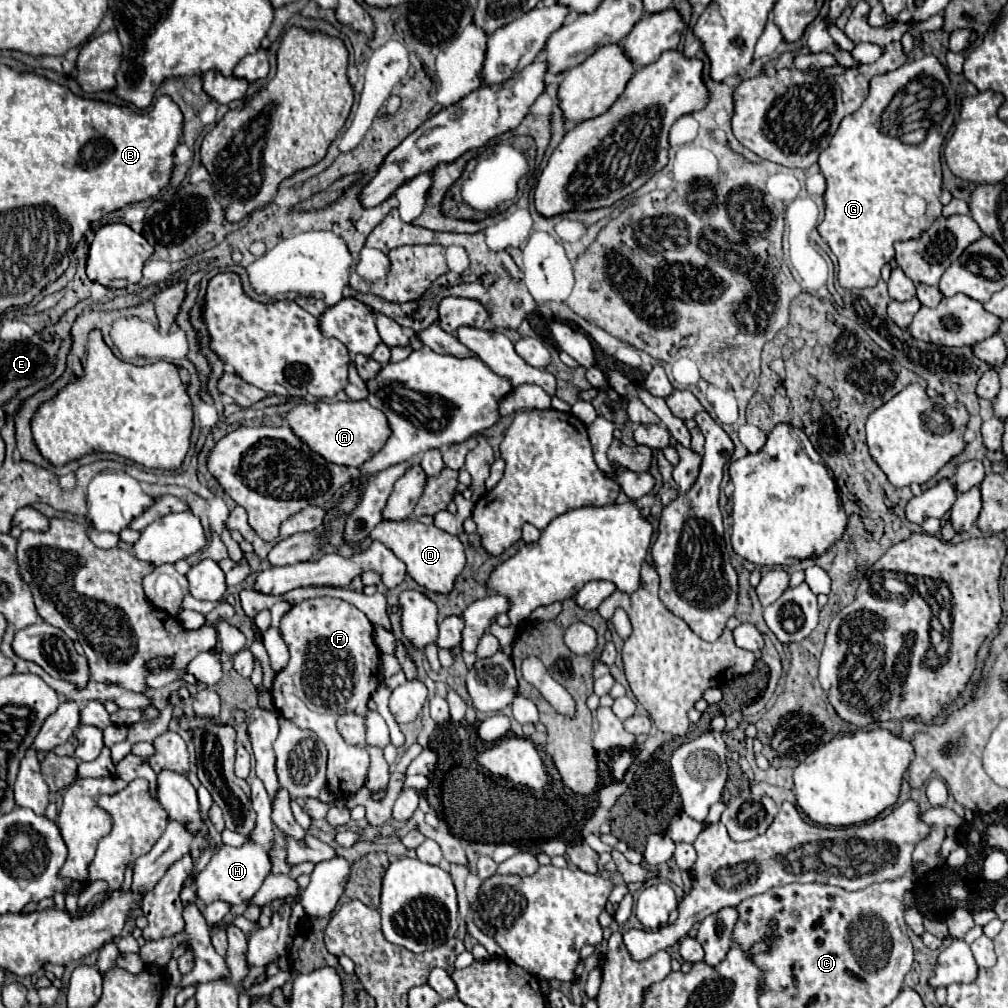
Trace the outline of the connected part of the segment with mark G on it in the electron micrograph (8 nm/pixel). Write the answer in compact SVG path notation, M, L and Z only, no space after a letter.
M923 55L895 71L873 77L863 105L841 121L827 151L819 155L827 189L823 195L825 217L817 229L839 261L837 279L843 289L875 287L881 279L881 267L895 257L893 243L919 239L941 217L941 145L955 121L955 109L955 91L945 67L935 55Z

